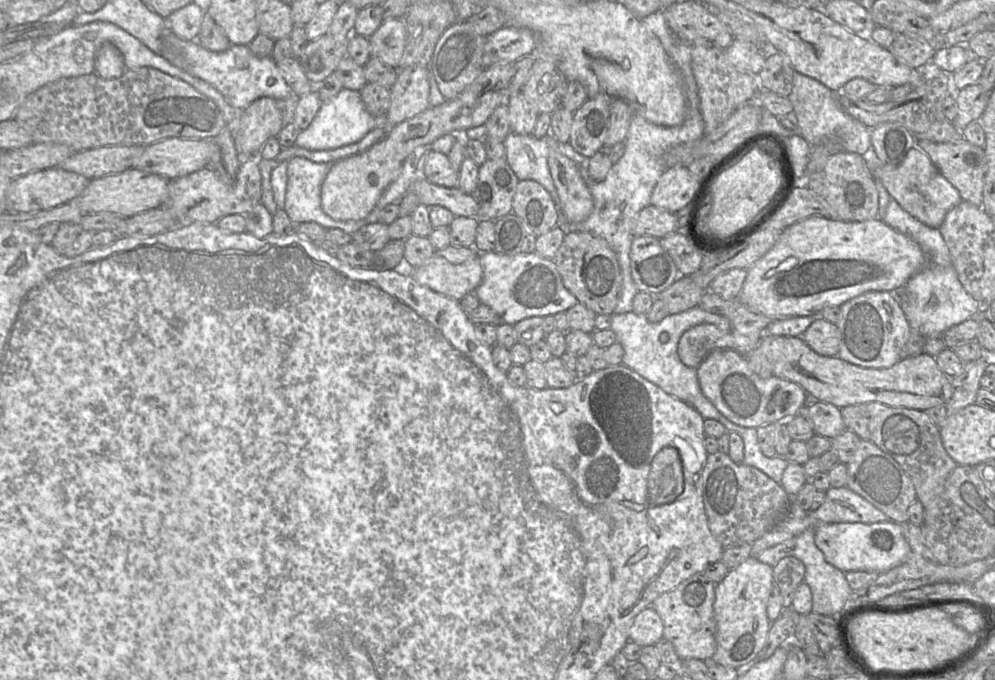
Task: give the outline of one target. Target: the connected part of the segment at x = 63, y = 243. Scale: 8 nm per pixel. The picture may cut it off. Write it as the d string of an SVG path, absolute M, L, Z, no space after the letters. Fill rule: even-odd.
M63 222L50 244L61 255L75 257L85 253L92 247L94 233L84 229L78 222Z

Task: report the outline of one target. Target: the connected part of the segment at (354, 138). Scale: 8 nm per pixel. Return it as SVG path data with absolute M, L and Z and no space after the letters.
M343 88L336 96L322 103L311 124L305 130L300 131L295 145L308 150L335 149L338 147L356 143L373 129L383 126L388 126L386 116L372 116L364 106L364 103L361 99L360 91Z

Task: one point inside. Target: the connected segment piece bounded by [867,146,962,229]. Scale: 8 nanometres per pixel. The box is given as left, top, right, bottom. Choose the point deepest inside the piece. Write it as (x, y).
(916, 184)

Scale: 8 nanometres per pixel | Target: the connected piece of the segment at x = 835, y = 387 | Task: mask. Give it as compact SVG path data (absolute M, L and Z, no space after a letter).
M764 334L759 346L771 364L772 375L801 386L812 401L830 403L838 408L868 402L917 410L946 405L951 398L951 378L938 367L931 355L923 352L901 359L889 368L863 368L837 356L822 356L813 351L801 337Z

